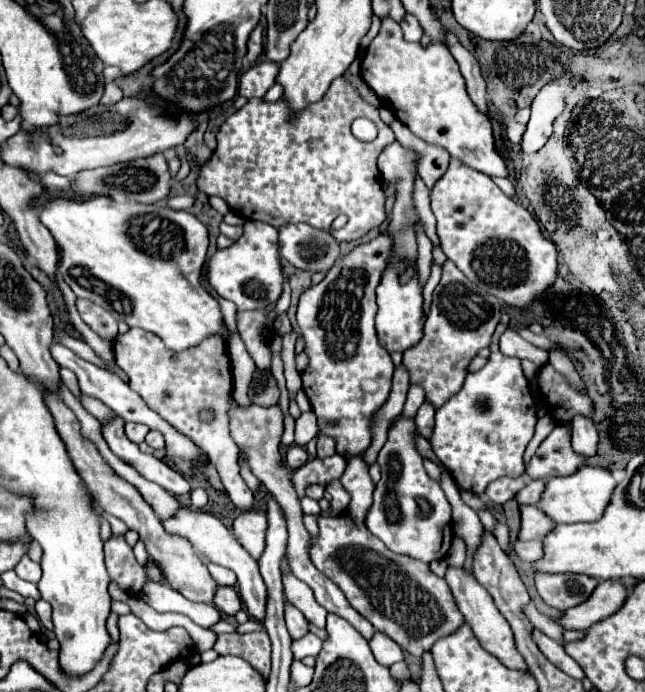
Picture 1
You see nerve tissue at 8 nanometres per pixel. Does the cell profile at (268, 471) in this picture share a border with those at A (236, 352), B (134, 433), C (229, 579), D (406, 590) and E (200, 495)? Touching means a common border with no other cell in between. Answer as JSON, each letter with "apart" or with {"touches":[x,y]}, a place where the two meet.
{"A":{"touches":[238,403]},"B":"apart","C":"apart","D":{"touches":[341,590]},"E":"apart"}

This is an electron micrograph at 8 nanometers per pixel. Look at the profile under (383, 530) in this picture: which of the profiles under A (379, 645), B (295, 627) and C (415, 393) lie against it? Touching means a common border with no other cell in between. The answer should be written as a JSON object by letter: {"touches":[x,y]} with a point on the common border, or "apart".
{"A":"apart","B":"apart","C":{"touches":[407,417]}}

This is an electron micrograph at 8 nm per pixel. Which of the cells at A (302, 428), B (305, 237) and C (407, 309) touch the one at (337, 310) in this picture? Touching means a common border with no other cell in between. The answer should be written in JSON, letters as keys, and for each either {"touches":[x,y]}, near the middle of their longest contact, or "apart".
{"A":{"touches":[316,421]},"B":{"touches":[333,264]},"C":{"touches":[377,312]}}

